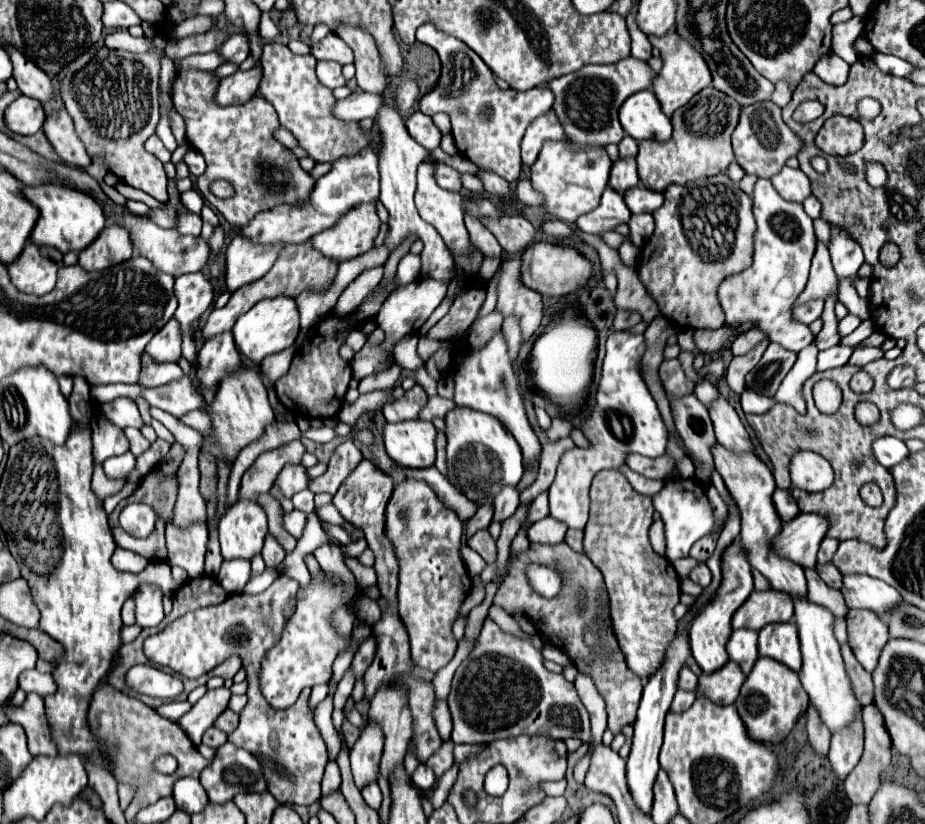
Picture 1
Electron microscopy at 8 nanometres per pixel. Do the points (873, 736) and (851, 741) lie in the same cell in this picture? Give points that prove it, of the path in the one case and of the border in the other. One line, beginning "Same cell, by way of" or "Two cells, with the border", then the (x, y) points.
Two cells, with the border (843, 783), (848, 774), (859, 764), (863, 754), (864, 733), (862, 723)

